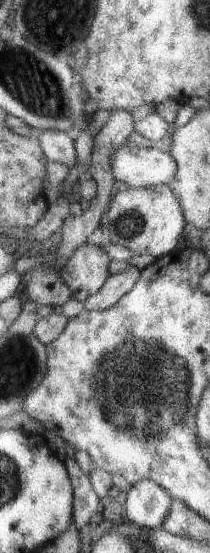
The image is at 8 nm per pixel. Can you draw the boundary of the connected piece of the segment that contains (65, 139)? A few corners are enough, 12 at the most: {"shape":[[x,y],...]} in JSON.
{"shape":[[65,132],[34,135],[48,161],[76,170],[74,141]]}

